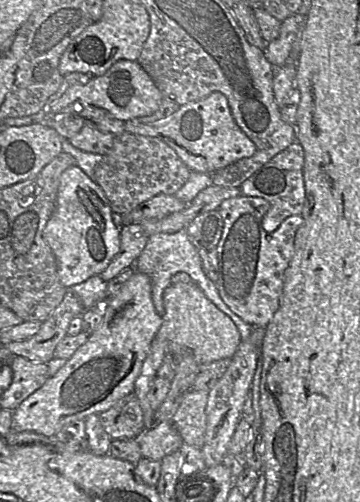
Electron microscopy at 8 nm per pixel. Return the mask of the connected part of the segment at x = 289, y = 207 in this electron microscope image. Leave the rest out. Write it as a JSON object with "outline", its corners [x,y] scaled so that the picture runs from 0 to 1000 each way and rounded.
{"outline":[[[819,283],[722,333],[664,373],[669,388],[733,394],[750,404],[753,412],[728,436],[739,460],[758,462],[803,430],[836,426],[847,400],[842,333],[844,299]]]}

